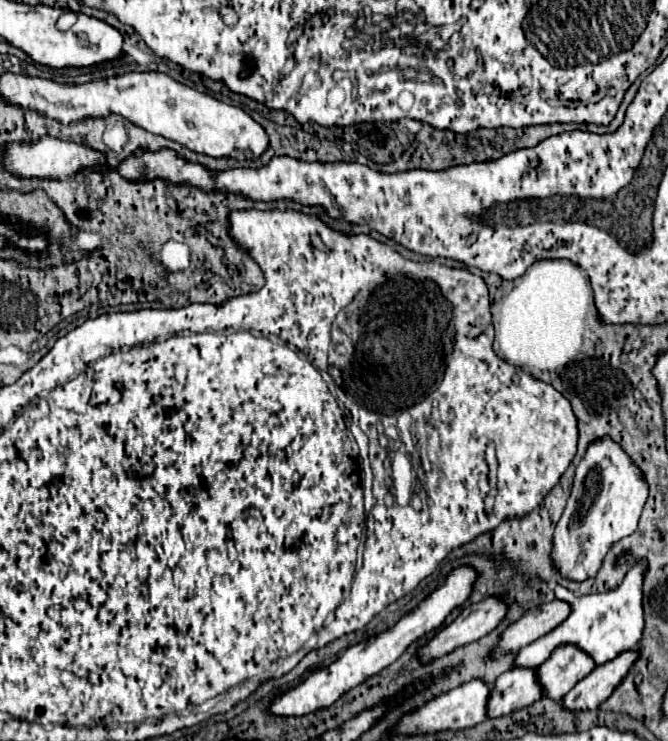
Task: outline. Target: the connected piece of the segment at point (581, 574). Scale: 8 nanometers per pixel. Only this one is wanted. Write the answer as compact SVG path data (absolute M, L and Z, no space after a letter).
M609 437L593 441L575 471L571 497L555 525L551 559L557 573L571 581L595 577L607 551L637 529L645 501L647 485L629 455L615 441L609 441Z

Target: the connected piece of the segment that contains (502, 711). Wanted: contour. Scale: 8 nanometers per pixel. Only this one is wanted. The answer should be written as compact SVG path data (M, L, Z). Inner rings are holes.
M509 669L497 677L493 683L487 717L503 717L523 707L529 707L533 701L541 699L541 685L537 685L535 669Z

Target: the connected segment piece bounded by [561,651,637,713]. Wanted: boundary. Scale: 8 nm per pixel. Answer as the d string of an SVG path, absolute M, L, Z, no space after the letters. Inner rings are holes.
M625 651L621 657L595 667L561 699L563 709L573 713L587 709L595 711L621 683L621 677L625 677L629 665L633 665L633 657L637 657L637 651Z

